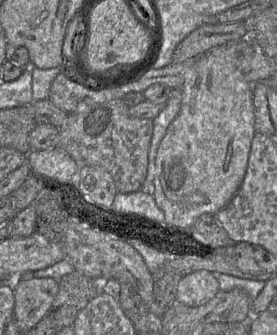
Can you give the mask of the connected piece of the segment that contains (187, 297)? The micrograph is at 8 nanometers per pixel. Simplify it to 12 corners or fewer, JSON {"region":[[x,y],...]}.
{"region":[[208,270],[181,278],[176,300],[205,304],[220,290]]}

